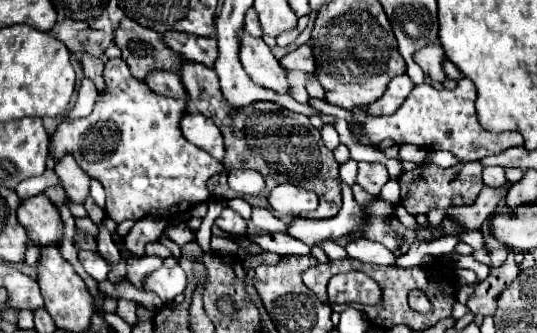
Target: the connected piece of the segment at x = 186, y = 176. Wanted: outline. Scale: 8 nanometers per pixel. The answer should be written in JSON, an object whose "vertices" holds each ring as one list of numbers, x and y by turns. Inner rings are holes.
{"vertices":[[122,58,106,62,104,80,106,80,106,94,96,98,92,114,86,118,64,120,50,136,50,156,54,158,54,162,60,162,68,154,74,156,74,160,82,164,84,172,104,186,106,212,114,222,122,222,128,218,138,220,144,218,146,214,158,218,176,216,178,212,184,214,188,208,210,198,206,182,210,176,224,172,226,166,216,158,212,158,206,150,190,144,182,136,180,116,186,110,186,104,174,98,158,96,144,82,134,80]]}

